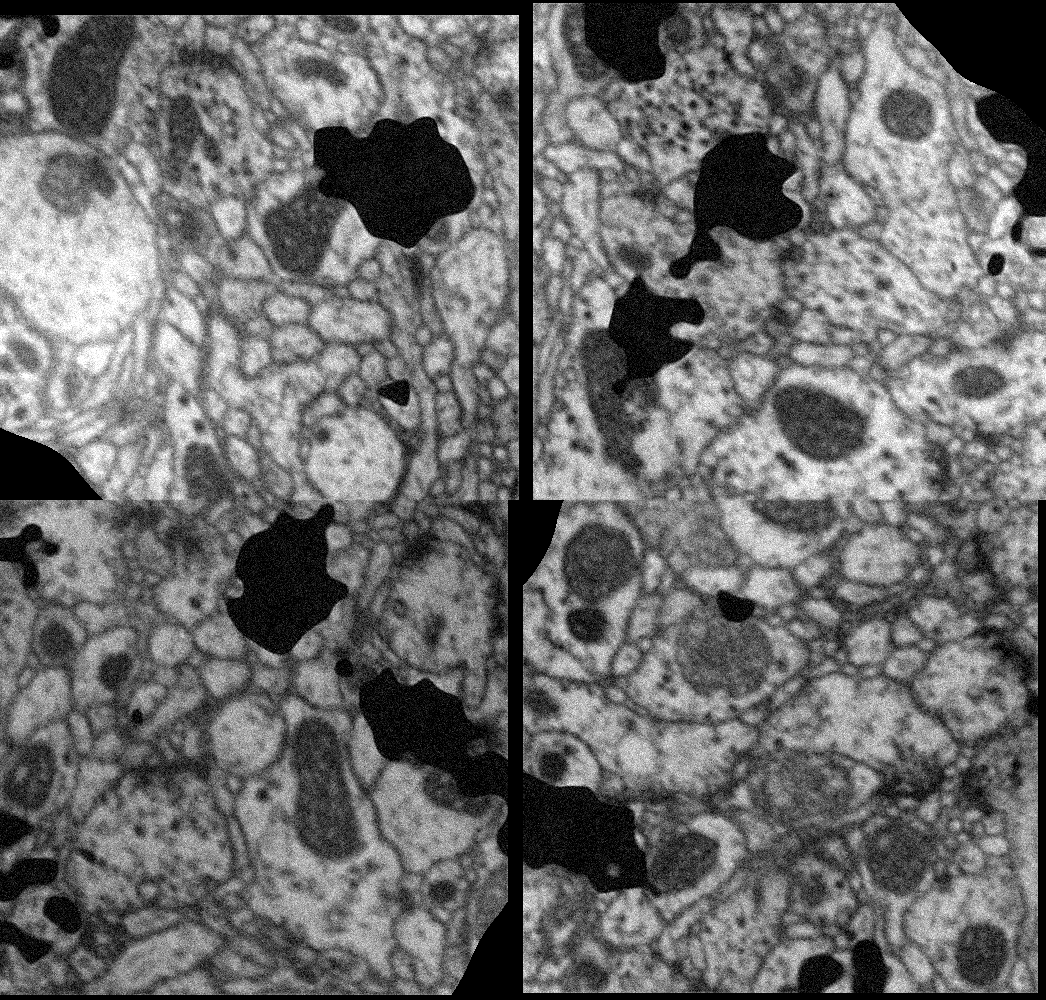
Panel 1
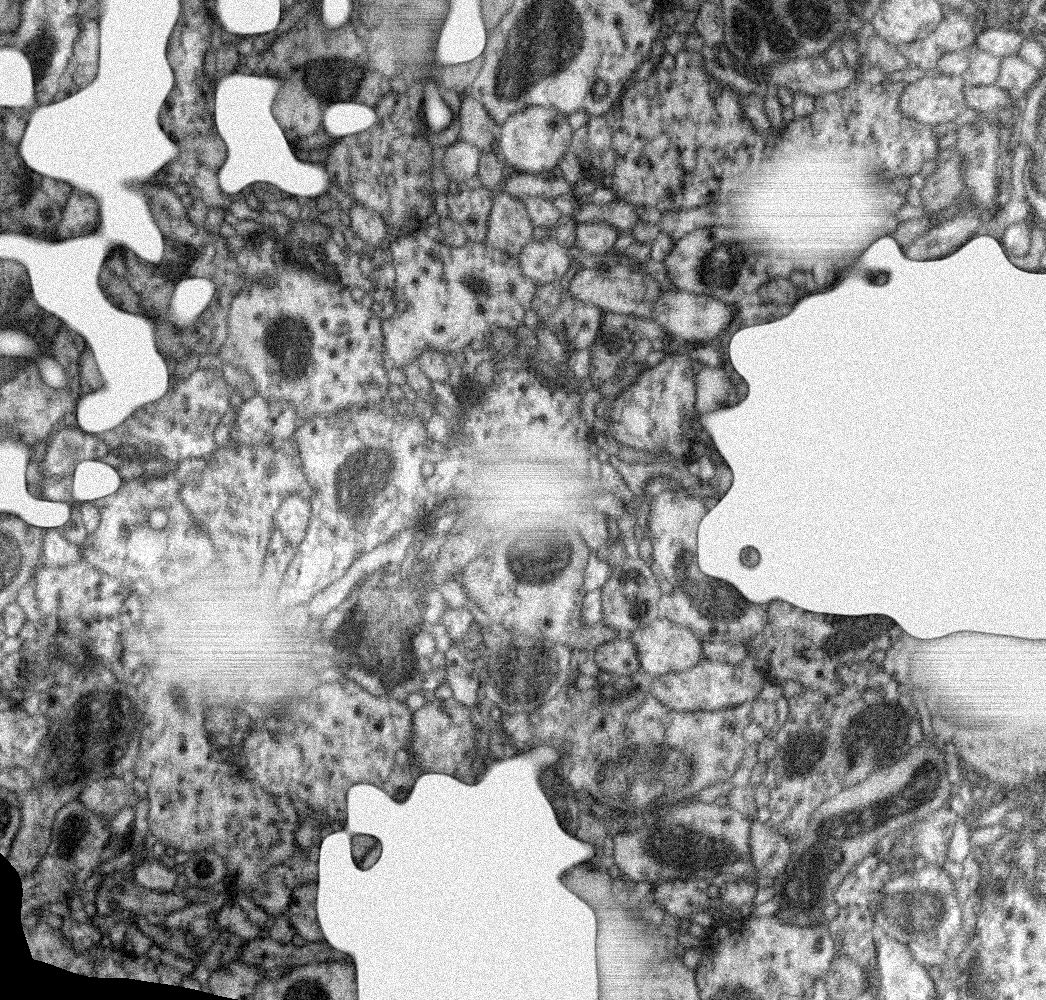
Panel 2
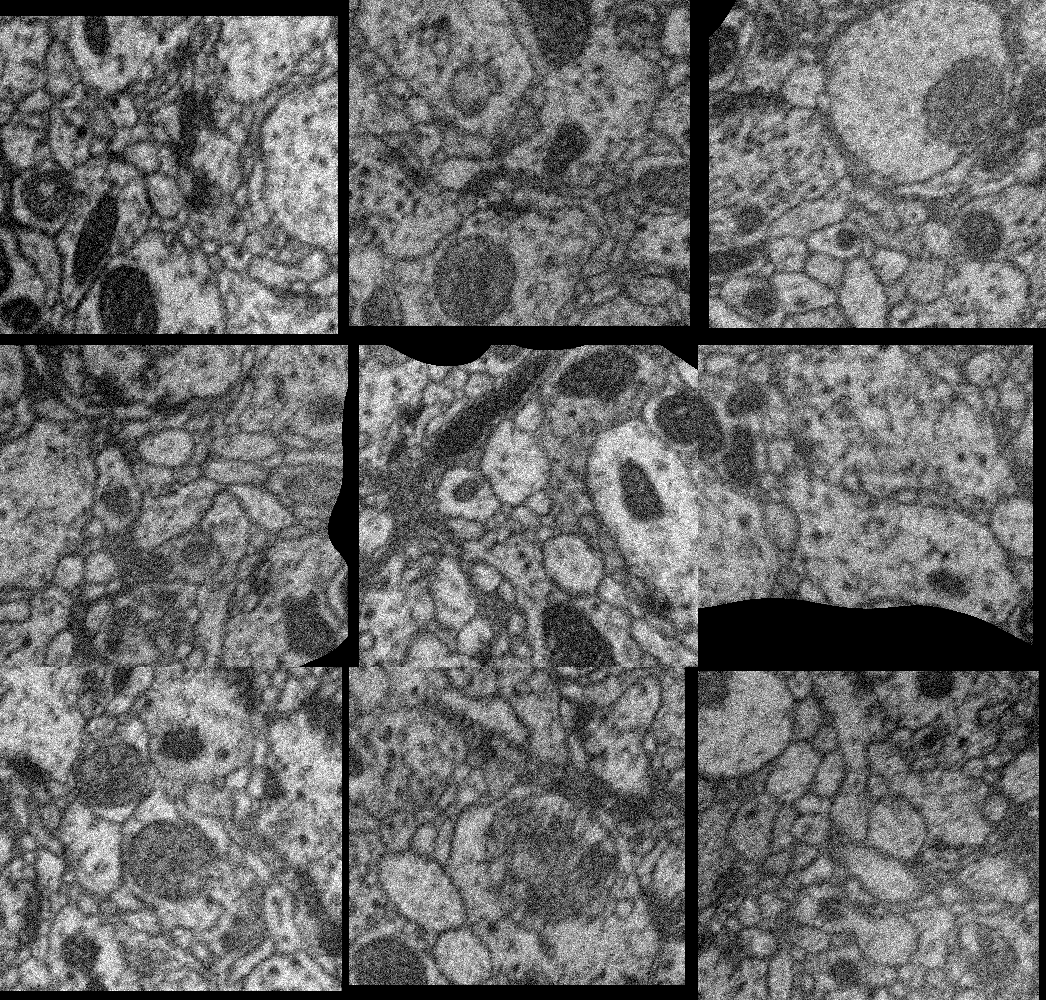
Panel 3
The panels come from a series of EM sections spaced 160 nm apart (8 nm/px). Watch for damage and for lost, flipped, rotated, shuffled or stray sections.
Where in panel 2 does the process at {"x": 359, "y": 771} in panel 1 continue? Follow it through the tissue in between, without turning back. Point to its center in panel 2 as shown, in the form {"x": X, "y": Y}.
{"x": 458, "y": 74}

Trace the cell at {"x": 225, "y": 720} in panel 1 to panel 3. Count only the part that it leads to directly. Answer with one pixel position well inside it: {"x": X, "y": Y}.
{"x": 1021, "y": 527}

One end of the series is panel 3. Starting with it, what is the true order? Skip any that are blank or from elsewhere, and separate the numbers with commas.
3, 2, 1

